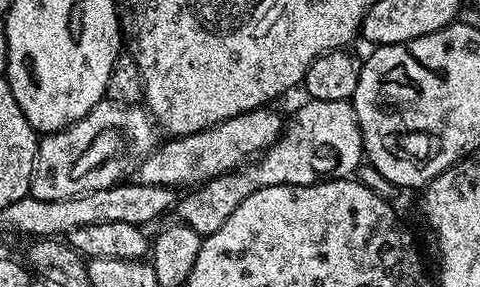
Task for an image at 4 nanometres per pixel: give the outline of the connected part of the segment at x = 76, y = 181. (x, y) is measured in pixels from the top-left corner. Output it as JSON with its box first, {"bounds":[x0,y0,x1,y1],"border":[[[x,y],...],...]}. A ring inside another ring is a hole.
{"bounds":[30,102,158,201],"border":[[[112,102],[96,104],[71,127],[48,133],[38,141],[30,195],[39,200],[61,201],[122,183],[128,177],[125,175],[136,173],[138,166],[158,147],[156,135],[144,107]]]}

